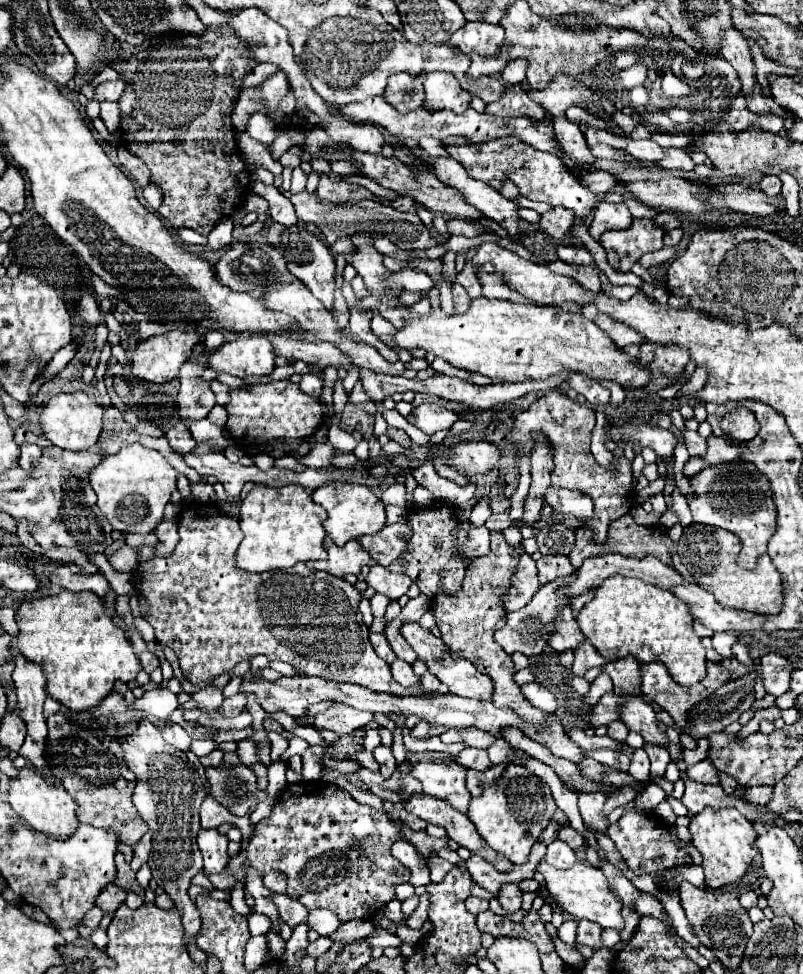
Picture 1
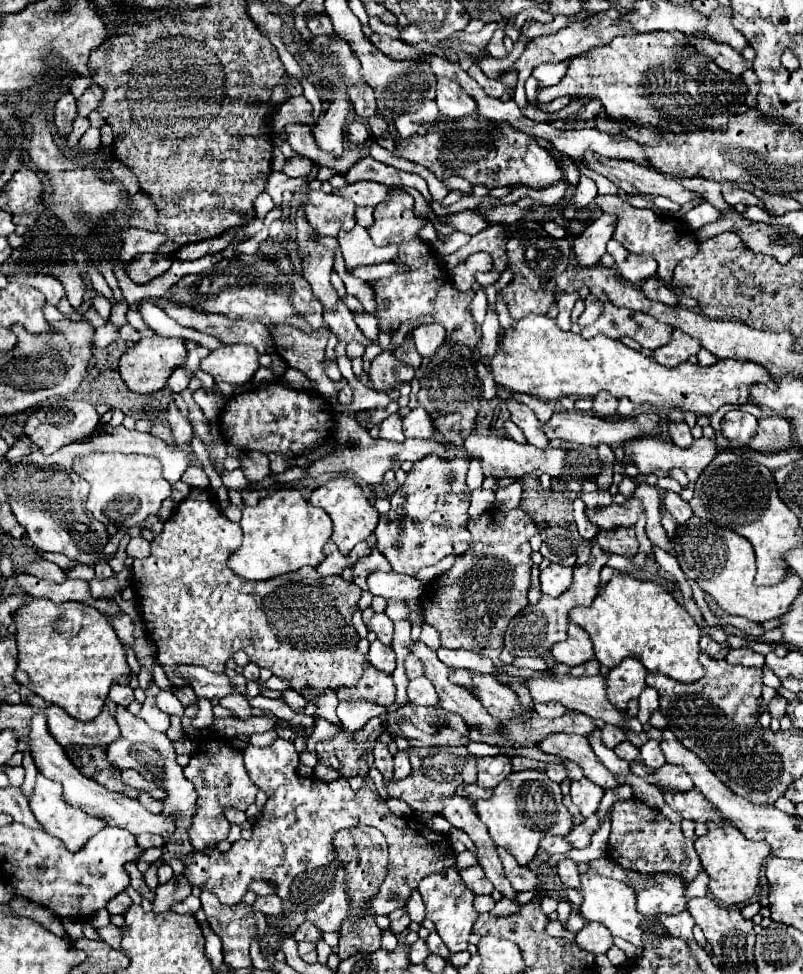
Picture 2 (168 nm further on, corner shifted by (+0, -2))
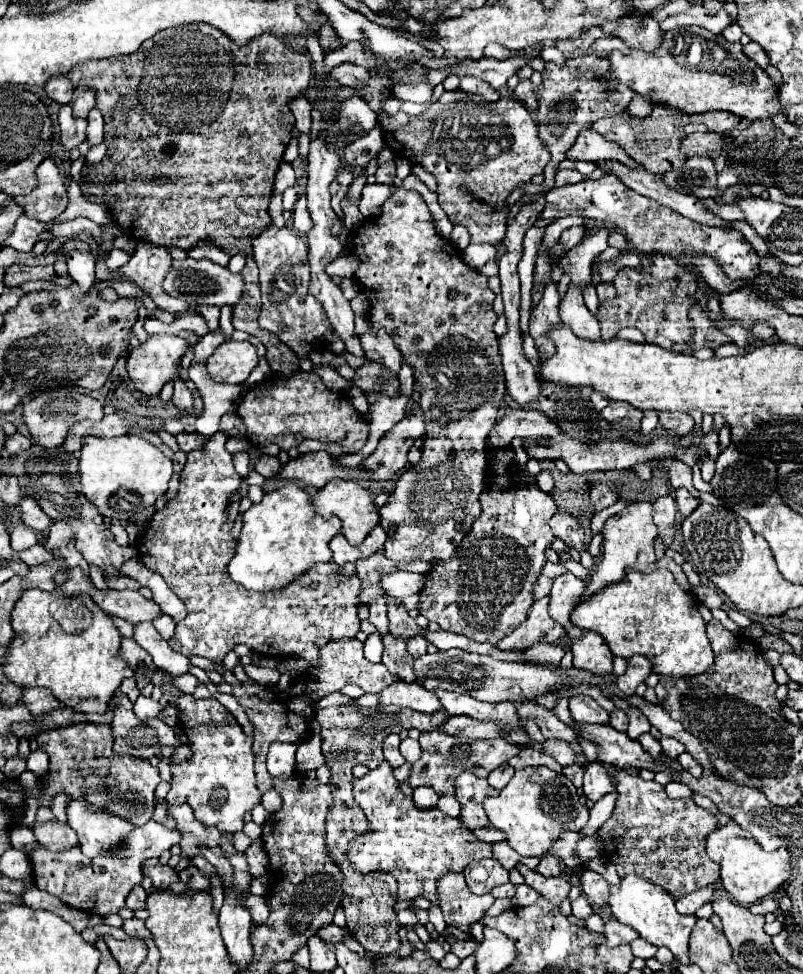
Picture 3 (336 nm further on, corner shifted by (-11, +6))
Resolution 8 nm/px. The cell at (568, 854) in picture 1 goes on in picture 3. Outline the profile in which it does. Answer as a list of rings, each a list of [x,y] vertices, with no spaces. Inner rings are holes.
[[[583,869],[581,871],[581,889],[589,897],[591,905],[595,907],[595,911],[603,913],[605,907],[607,907],[607,897],[609,897],[607,881],[599,873]]]

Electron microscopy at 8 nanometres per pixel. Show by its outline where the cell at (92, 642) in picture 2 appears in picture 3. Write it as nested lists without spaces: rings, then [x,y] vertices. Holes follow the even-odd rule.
[[[29,589],[21,595],[13,609],[15,639],[9,643],[9,655],[5,657],[5,675],[19,687],[49,687],[61,703],[69,703],[81,713],[105,713],[111,697],[119,689],[125,677],[133,677],[133,669],[121,659],[121,633],[115,627],[111,615],[105,615],[101,607],[89,595],[57,595]]]

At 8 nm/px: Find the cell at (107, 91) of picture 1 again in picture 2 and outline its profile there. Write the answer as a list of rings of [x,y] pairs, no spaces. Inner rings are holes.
[[[92,83],[78,99],[78,117],[86,117],[90,111],[94,111],[100,105],[102,97],[104,97],[104,91],[96,83]]]

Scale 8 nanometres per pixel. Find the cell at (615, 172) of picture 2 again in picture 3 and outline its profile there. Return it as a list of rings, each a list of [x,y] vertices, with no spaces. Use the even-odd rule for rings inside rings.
[[[581,131],[573,147],[567,151],[569,159],[581,159],[581,161],[595,161],[595,163],[605,163],[605,161],[617,161],[627,165],[629,169],[641,169],[643,165],[637,163],[633,157],[629,157],[617,143],[607,141],[601,137],[597,131]]]

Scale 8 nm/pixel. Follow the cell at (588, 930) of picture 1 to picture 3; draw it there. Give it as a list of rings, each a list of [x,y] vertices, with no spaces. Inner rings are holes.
[[[609,919],[605,923],[605,941],[607,947],[617,947],[623,943],[631,943],[633,939],[637,939],[637,931],[633,931],[631,927],[625,927],[623,923],[617,923],[615,919]]]

